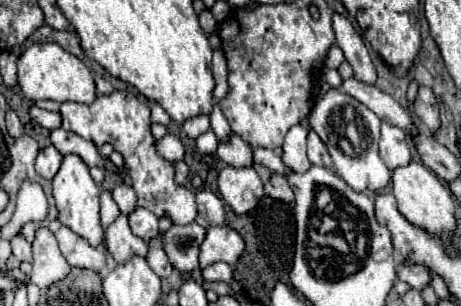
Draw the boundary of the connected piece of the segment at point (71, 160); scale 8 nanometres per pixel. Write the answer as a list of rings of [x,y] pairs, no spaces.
[[[66,155],[60,171],[54,177],[54,201],[58,207],[58,219],[62,225],[70,227],[74,233],[82,235],[88,239],[90,245],[98,245],[102,241],[102,225],[100,225],[100,187],[94,183],[94,179],[88,173],[86,163],[78,155]]]

